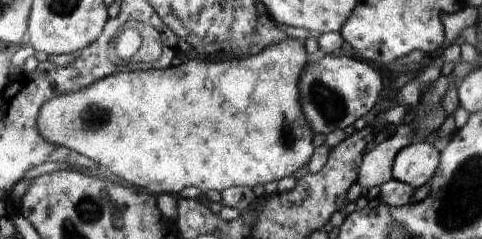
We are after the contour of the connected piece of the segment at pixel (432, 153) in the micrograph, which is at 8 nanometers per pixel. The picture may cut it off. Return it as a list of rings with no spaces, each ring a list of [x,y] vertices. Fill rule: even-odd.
[[[427,140],[412,143],[395,156],[391,175],[397,181],[409,184],[416,190],[431,180],[440,161],[440,153],[432,143]]]

